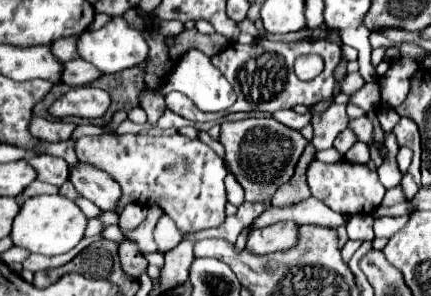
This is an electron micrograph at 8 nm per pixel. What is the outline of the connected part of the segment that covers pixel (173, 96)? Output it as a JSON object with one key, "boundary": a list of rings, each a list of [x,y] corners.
{"boundary":[[[173,91],[165,97],[166,107],[174,113],[187,118],[187,120],[199,120],[199,122],[207,122],[207,120],[219,120],[225,116],[225,112],[201,112],[195,108],[195,104],[180,92]]]}

